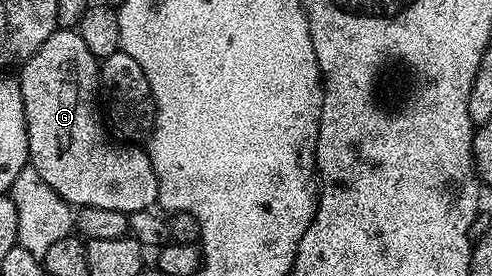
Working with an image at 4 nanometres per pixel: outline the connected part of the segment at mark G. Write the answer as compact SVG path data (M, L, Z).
M55 29L48 37L48 41L44 41L44 45L40 45L38 52L21 64L20 71L22 71L22 75L20 74L20 82L22 96L24 97L24 117L26 118L26 128L28 129L29 166L34 167L36 173L40 173L40 177L44 177L44 181L48 181L48 185L52 185L52 189L56 189L56 193L60 193L60 197L65 203L71 204L75 208L116 209L117 211L123 211L126 216L129 216L134 211L151 210L158 201L156 169L152 169L152 161L143 148L141 151L138 147L129 147L131 144L126 141L117 143L116 140L110 139L109 133L106 132L106 127L102 124L101 117L98 116L98 109L100 113L99 64L99 59L92 53L88 53L88 45L84 45L84 41L80 41L77 30L74 29Z

